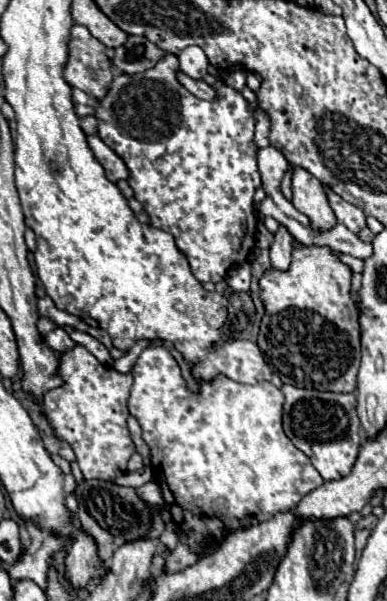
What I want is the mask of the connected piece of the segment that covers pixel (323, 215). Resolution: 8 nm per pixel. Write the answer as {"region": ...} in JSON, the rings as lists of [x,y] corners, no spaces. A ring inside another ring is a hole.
{"region":[[[295,169],[293,175],[293,207],[297,211],[301,211],[303,215],[309,217],[309,225],[315,231],[329,231],[337,219],[333,209],[327,203],[327,195],[323,189],[323,183],[309,175],[309,171],[305,169]]]}

